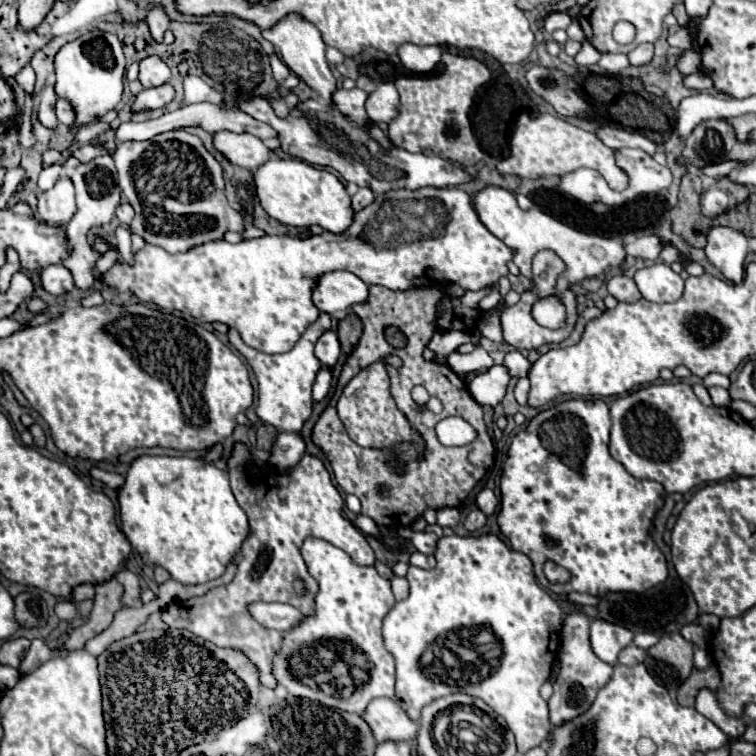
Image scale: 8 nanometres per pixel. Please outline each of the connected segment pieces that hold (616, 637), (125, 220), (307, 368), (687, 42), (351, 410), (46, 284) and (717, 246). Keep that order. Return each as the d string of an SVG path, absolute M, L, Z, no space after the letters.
M591 620L591 648L607 664L617 664L619 652L629 646L633 632L621 628L619 624L609 624L607 620Z
M125 202L125 204L121 204L119 208L117 208L117 218L121 220L121 224L125 224L125 226L129 226L131 224L131 220L133 220L133 216L135 216L135 212L133 212L133 206L129 204L129 202Z
M321 312L319 318L307 328L307 332L293 346L293 350L289 350L287 354L273 354L273 356L245 346L239 332L229 330L229 342L245 356L245 360L251 364L255 378L259 382L259 394L257 394L259 400L257 400L255 412L265 424L271 424L279 432L297 432L311 414L311 406L313 406L311 390L313 390L315 374L321 368L321 364L317 364L317 356L313 356L313 348L317 338L329 328L331 328L331 318L327 312Z
M687 28L680 29L674 34L669 34L667 42L669 46L681 48L681 50L689 50L692 44L691 32Z
M375 362L369 368L363 368L343 390L339 402L337 402L339 418L343 420L351 440L355 440L359 446L369 448L391 448L397 442L413 440L417 444L417 450L423 450L423 442L419 434L411 428L409 420L397 410L395 400L389 392L389 376L385 370L385 362Z
M63 264L47 266L41 272L41 286L51 296L63 296L63 294L67 294L67 292L71 292L75 288L73 276Z
M711 226L707 232L705 254L713 266L717 266L723 276L735 284L743 282L743 262L747 256L747 236L735 228Z

